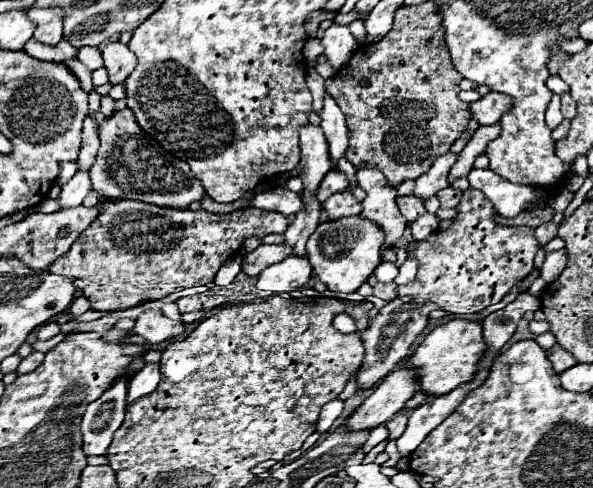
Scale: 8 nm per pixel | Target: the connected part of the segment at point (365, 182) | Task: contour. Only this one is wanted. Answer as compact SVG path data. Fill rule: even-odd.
M374 165L360 167L356 179L358 185L366 191L366 199L362 201L364 211L360 217L378 223L384 229L386 233L384 249L386 249L394 245L406 229L406 219L400 215L396 205L396 189L390 183L386 183L384 173Z

